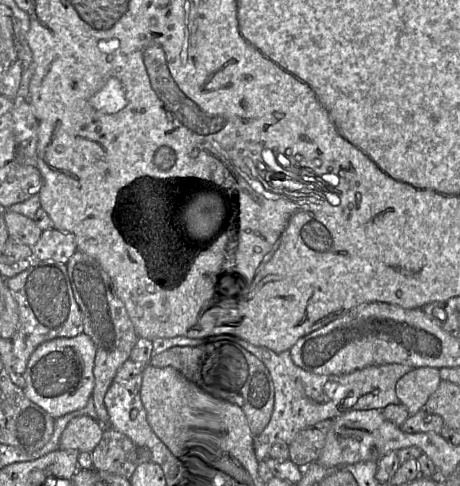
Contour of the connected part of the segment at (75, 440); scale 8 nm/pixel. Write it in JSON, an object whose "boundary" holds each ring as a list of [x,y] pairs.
{"boundary":[[[89,416],[72,419],[60,440],[60,449],[92,453],[102,439],[105,427]]]}

